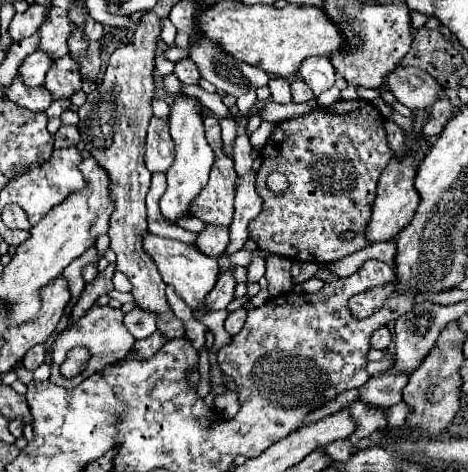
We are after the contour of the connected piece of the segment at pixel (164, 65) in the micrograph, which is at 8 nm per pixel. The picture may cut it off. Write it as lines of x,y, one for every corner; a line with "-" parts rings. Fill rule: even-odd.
156,56
156,66
154,66
154,74
158,74
158,76
166,76
166,74
170,74
172,70
174,70
174,62
166,60
164,56

